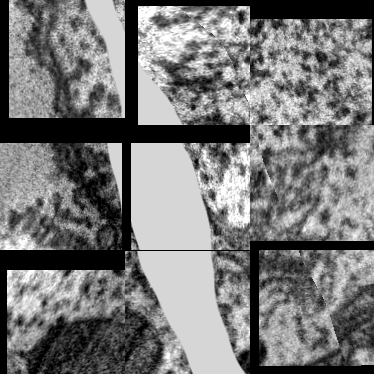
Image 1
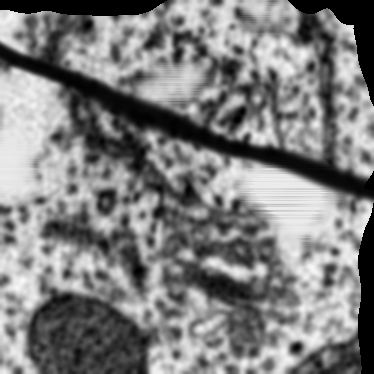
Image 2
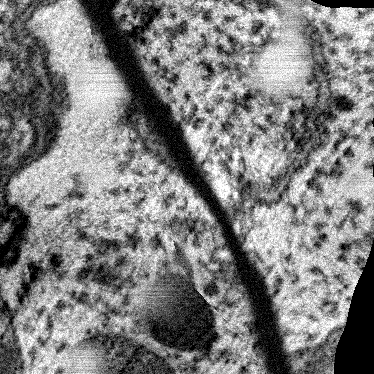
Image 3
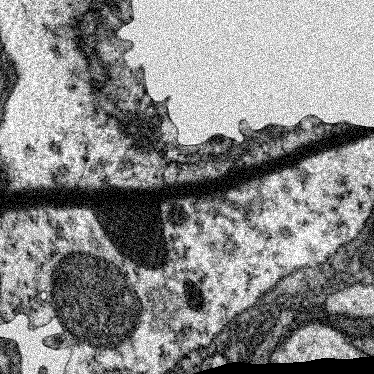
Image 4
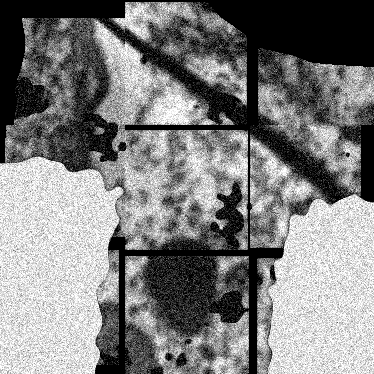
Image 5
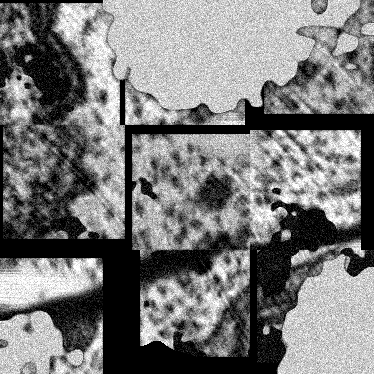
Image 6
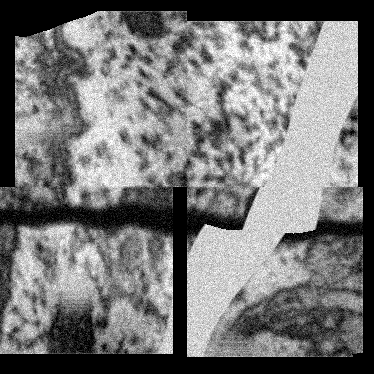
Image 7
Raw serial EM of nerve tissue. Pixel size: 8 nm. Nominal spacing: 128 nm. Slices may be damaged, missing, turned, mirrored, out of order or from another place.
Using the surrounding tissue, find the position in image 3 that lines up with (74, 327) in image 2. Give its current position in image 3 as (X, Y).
(109, 361)

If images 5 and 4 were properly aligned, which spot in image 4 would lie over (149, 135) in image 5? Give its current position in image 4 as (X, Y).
(101, 134)

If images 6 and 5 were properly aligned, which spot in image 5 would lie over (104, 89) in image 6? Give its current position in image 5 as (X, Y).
(128, 73)

